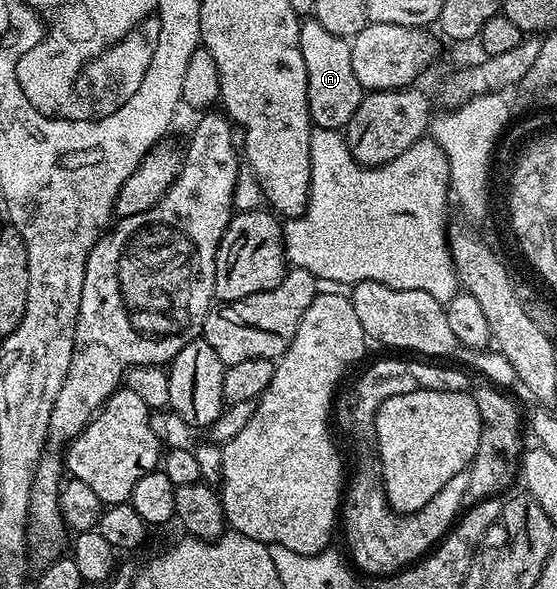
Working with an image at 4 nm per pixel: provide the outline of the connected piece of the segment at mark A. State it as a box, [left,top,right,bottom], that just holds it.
[299,17,366,130]

